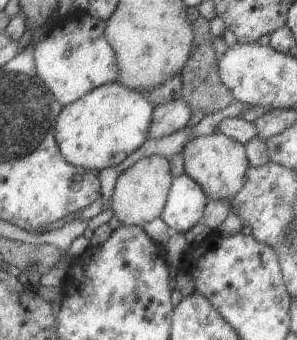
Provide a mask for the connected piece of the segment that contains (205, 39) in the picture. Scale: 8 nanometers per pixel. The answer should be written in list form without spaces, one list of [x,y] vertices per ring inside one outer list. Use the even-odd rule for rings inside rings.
[[[201,16],[192,23],[192,26],[194,33],[192,50],[190,50],[190,58],[188,58],[188,62],[186,62],[186,66],[182,68],[181,72],[183,99],[192,108],[193,113],[202,112],[202,114],[209,115],[226,108],[235,102],[235,98],[232,91],[224,86],[224,83],[220,80],[218,72],[219,60],[212,46],[210,20]]]

